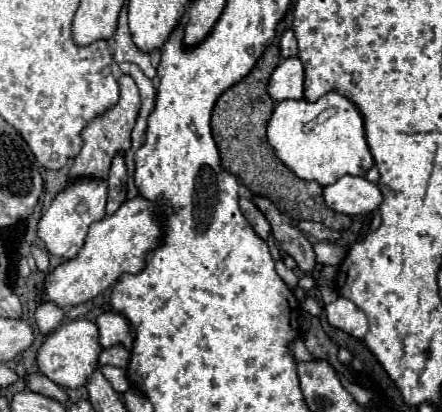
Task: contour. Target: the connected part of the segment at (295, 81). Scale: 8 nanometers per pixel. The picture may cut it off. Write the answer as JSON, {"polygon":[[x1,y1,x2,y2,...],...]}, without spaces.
{"polygon":[[297,57,283,59,269,77,269,97,275,103,285,99,303,99,303,77,303,65]]}

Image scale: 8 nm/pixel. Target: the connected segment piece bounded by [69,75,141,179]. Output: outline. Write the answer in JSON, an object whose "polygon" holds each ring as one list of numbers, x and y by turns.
{"polygon":[[121,75,119,89,121,89,121,97,119,97,117,105,111,107,109,111,105,111,103,115,97,115,97,119,93,119,83,129,83,133,81,133,83,135,83,147,81,147,79,155,75,157,69,179,75,179,75,177,107,179,111,159,115,157,115,153,127,151,131,147,131,131,133,131,133,125,135,125,135,119,137,119,137,113,139,113,139,107,141,107,139,91,137,91,137,85,133,83,133,79,129,79,129,75]]}

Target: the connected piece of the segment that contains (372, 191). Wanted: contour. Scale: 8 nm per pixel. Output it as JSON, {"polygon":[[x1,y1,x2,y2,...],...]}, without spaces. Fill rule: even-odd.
{"polygon":[[343,175,333,185,323,187,323,197,329,209,343,215,371,213,383,201,383,195,375,183,353,175]]}

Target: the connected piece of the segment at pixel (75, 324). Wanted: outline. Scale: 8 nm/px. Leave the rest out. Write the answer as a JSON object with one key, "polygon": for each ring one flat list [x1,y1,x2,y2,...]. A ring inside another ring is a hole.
{"polygon":[[75,319,69,323,63,323,53,335,45,339,41,349,37,351,37,365,43,375,47,375,51,381,65,389,77,389,83,387,89,379,89,375,99,367,99,353,103,351,99,343,99,329,93,321,87,319]]}

